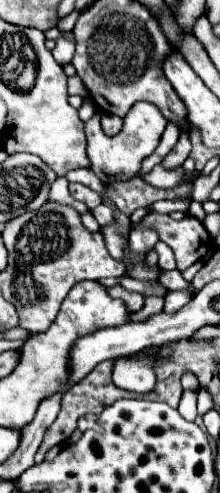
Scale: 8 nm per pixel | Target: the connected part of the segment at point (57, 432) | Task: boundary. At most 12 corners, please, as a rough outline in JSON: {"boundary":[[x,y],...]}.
{"boundary":[[114,359],[98,363],[64,395],[36,453],[68,441],[76,421],[140,395],[112,383]]}

